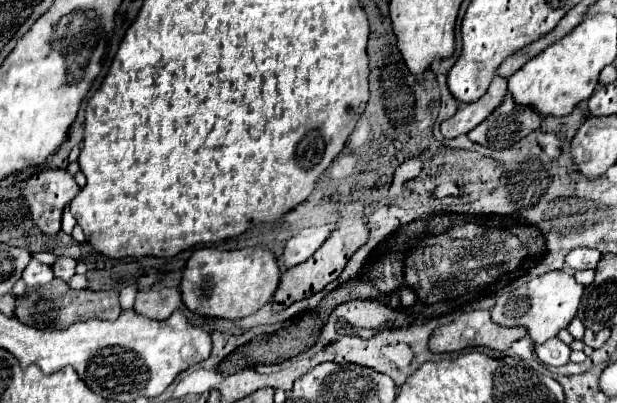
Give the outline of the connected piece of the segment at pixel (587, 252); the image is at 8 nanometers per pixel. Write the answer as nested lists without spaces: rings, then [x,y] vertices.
[[[575,248],[567,254],[565,262],[573,270],[587,270],[587,268],[597,268],[597,262],[601,260],[601,252],[593,248]]]

